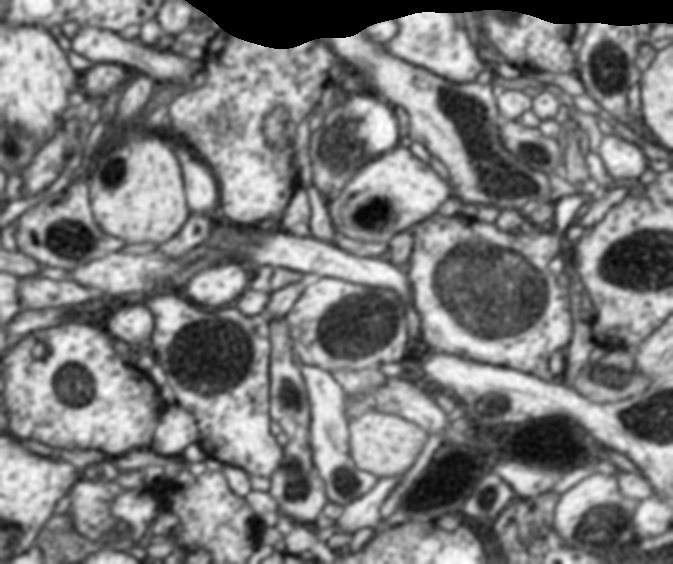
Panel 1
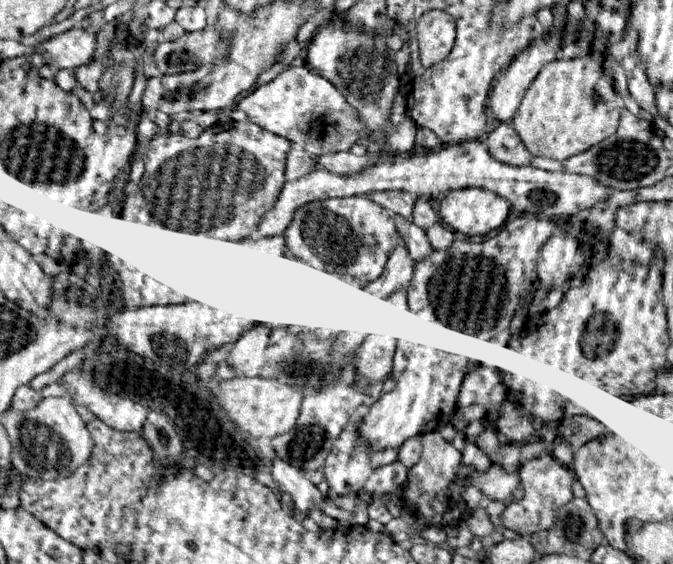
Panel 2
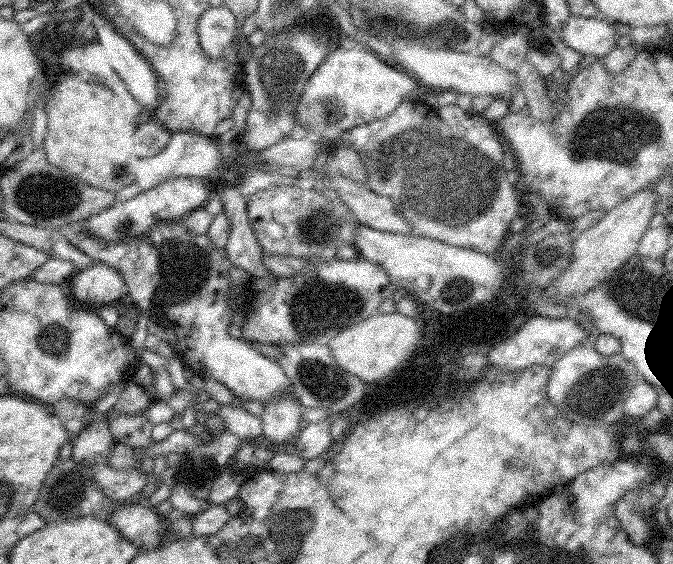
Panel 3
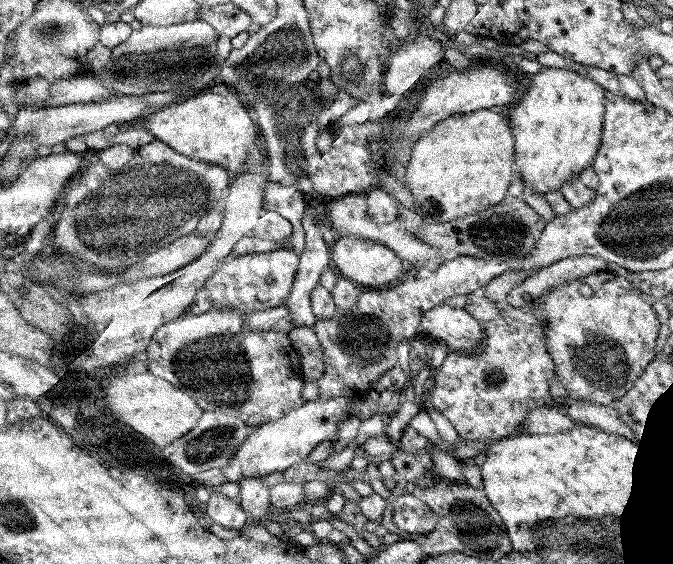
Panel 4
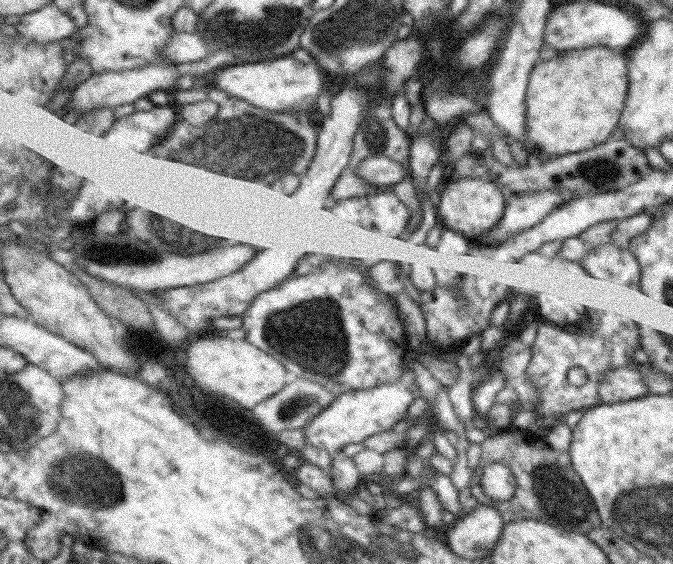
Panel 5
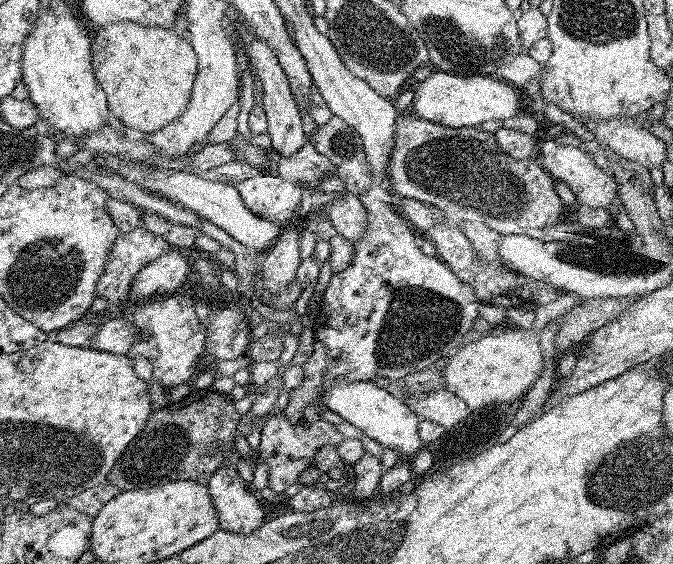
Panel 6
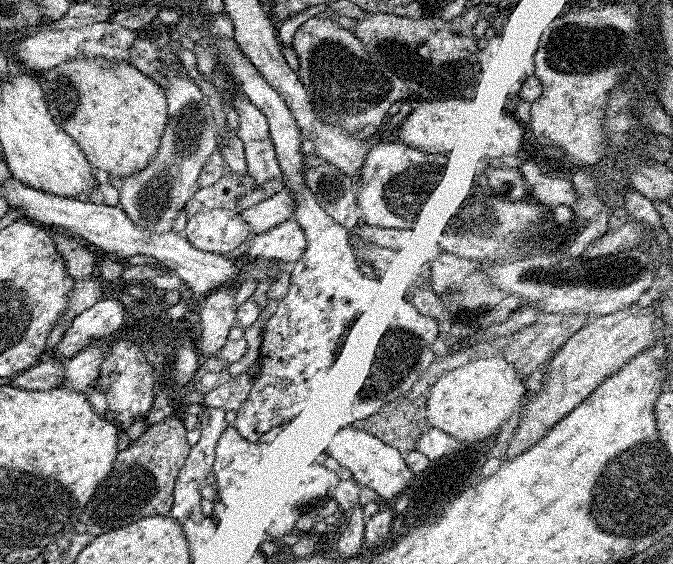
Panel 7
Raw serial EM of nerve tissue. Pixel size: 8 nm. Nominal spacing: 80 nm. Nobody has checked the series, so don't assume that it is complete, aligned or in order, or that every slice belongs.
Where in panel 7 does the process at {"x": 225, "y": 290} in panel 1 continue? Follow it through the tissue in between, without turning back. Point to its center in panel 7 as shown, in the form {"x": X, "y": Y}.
{"x": 220, "y": 231}

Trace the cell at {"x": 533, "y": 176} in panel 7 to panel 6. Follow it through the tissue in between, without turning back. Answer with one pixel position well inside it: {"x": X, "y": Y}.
{"x": 568, "y": 164}

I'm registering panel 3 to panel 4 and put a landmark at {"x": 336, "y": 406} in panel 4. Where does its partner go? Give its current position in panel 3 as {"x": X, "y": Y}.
{"x": 199, "y": 340}

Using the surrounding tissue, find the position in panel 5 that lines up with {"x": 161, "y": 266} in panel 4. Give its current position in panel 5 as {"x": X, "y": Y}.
{"x": 225, "y": 264}

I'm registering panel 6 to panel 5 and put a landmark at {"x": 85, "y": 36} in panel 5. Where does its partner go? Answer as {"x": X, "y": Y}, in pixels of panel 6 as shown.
{"x": 643, "y": 76}

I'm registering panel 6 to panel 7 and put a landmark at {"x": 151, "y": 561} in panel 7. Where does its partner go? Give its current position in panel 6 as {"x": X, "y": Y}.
{"x": 185, "y": 522}

